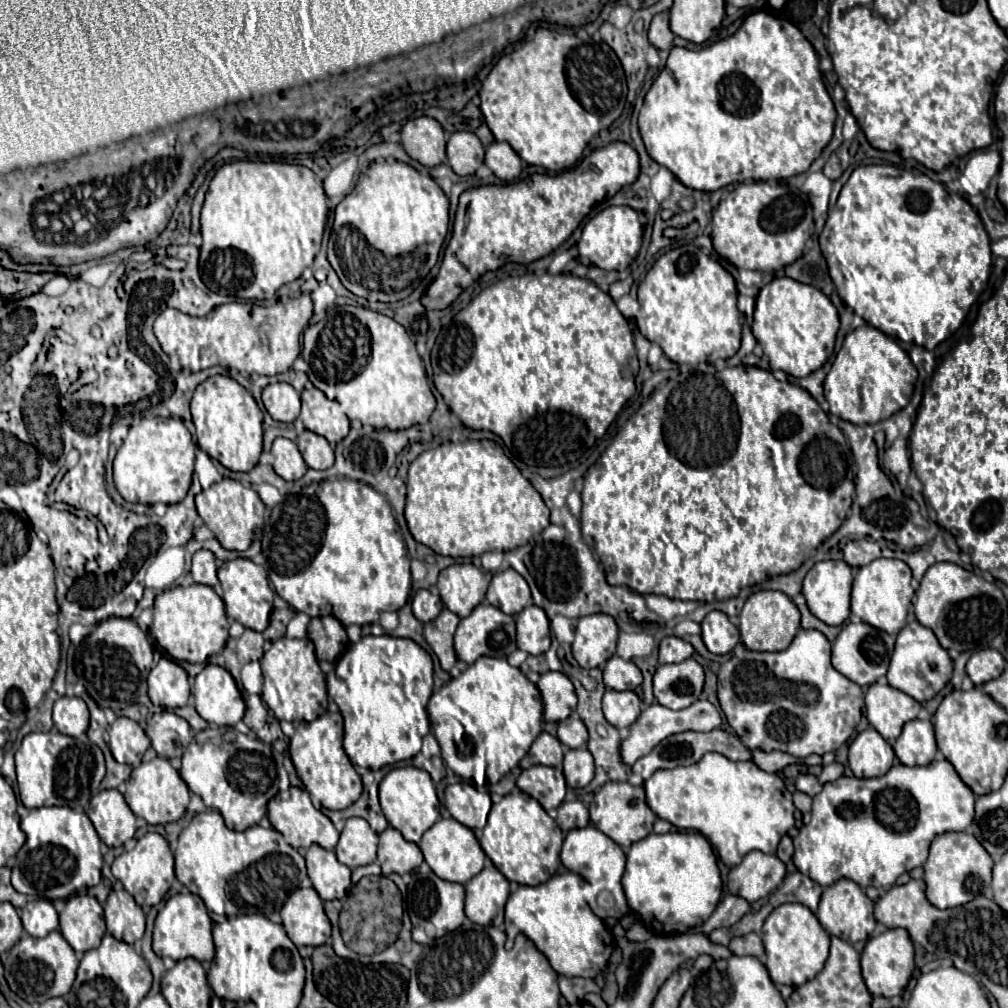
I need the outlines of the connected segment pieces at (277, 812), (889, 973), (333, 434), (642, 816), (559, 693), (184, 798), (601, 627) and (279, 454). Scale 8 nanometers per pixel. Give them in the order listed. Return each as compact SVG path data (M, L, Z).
M290 787L288 797L284 797L284 799L282 799L280 795L272 797L272 799L268 801L268 819L270 819L272 827L274 827L276 831L280 831L294 849L302 849L302 847L308 849L308 847L314 845L314 843L318 843L318 845L324 847L324 849L334 849L336 843L338 843L338 835L340 835L340 833L336 831L336 827L332 825L332 821L330 821L320 809L316 809L316 807L312 805L310 793L304 791L304 789Z
M888 929L864 945L862 951L862 977L866 981L868 991L876 997L894 997L902 995L904 987L908 985L914 971L914 945L906 929Z
M320 389L302 391L300 419L308 431L314 431L336 445L348 435L350 421L336 401L330 401Z
M616 781L616 783L602 785L602 789L594 795L594 799L590 803L590 821L602 833L606 833L612 841L616 841L624 851L628 851L628 847L632 843L640 841L652 833L652 823L656 821L656 815L646 803L644 787L634 787L626 781L624 783Z
M548 671L540 675L536 683L544 701L544 719L562 721L576 709L576 693L572 681L558 671Z
M156 757L152 761L142 763L140 767L136 767L130 775L130 779L126 781L128 789L124 793L126 803L130 805L130 809L134 811L136 817L146 819L150 825L158 825L158 823L172 823L178 821L190 801L190 793L188 793L188 785L182 781L180 773L170 765L168 759Z
M606 613L584 615L578 619L574 629L572 653L580 667L604 667L616 651L618 625L614 617Z
M278 437L272 445L272 455L274 455L274 463L272 463L274 471L286 481L296 481L308 471L308 465L304 463L296 443L290 439Z

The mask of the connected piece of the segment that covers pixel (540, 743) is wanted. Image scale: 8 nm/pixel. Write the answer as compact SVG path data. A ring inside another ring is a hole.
M542 731L538 735L538 739L532 743L532 747L528 751L528 757L530 757L532 763L538 763L538 765L562 767L564 747L562 747L562 743L554 735Z

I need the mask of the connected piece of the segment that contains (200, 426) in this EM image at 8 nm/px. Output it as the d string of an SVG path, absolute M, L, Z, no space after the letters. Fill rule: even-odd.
M214 375L200 383L192 397L192 419L200 449L230 471L250 471L258 463L262 453L262 411L238 381Z

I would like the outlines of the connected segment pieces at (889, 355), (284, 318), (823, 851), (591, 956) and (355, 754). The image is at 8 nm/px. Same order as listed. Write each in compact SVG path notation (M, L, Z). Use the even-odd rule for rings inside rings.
M864 325L846 335L824 381L824 395L832 415L850 423L878 423L908 405L916 377L914 363L894 339L872 325Z
M302 293L296 303L262 307L252 301L224 303L214 307L206 317L190 317L178 309L162 311L154 321L154 335L158 337L166 355L176 355L180 365L190 371L208 367L236 369L240 373L278 375L292 367L300 355L300 333L312 317L312 301Z
M940 751L928 765L906 767L896 763L886 775L874 779L840 777L832 783L824 783L820 795L812 803L810 825L804 825L794 837L794 865L800 873L808 875L822 887L832 885L836 879L852 879L862 889L876 887L888 889L894 885L898 875L920 867L928 857L932 839L948 831L964 831L974 819L974 793L958 777L952 763Z
M570 869L552 876L552 879L538 887L520 885L516 891L512 891L506 903L504 925L508 933L508 947L512 947L518 933L524 933L548 957L552 969L566 977L594 979L598 971L606 971L608 957L614 949L610 931L606 929L602 919L596 917L586 905L586 899L582 895L582 879L576 877Z
M368 635L352 643L346 653L334 663L332 675L326 675L328 695L338 703L344 717L344 751L352 765L380 769L414 757L422 747L422 739L431 731L426 703L432 695L432 659L412 639L390 635Z

